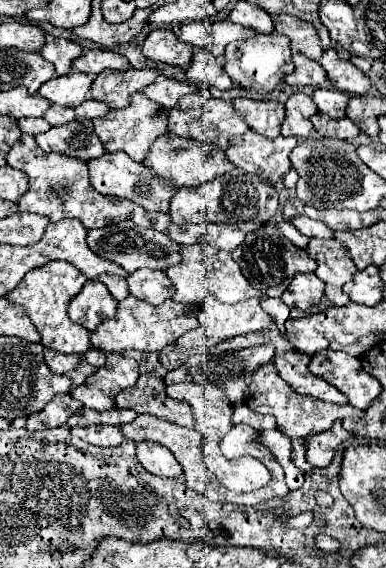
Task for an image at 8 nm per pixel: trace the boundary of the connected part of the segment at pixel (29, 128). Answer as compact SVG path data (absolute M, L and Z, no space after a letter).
M20 118L18 126L20 126L22 134L30 134L30 136L36 136L36 134L50 130L50 124L44 118Z

